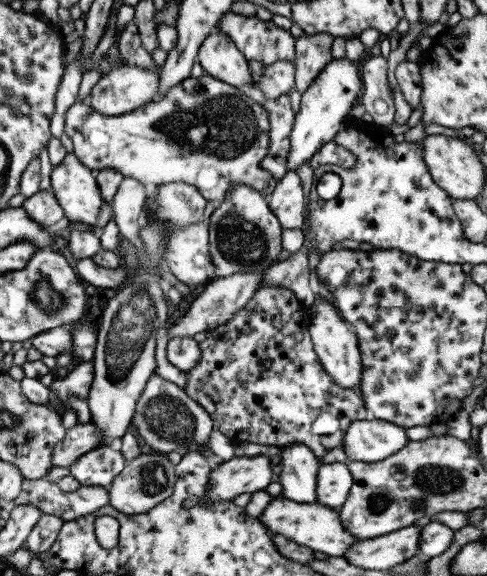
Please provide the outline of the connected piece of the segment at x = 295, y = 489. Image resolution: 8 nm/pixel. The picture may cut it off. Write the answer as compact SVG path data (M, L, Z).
M288 443L281 446L276 460L282 465L279 495L299 503L315 503L315 479L321 463L311 449L302 443Z

